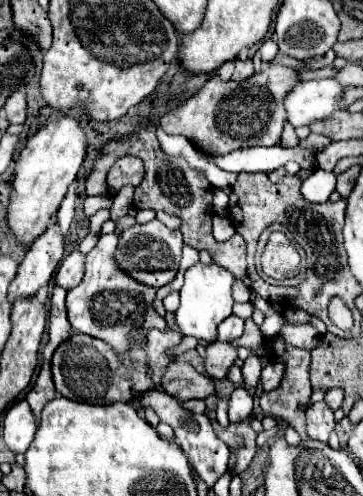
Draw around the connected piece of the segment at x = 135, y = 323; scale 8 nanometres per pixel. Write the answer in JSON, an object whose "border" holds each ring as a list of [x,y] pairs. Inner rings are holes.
{"border":[[[115,232],[101,234],[97,246],[85,256],[83,282],[67,292],[67,314],[77,332],[101,338],[111,344],[117,354],[125,354],[129,348],[129,334],[137,340],[139,334],[147,334],[151,328],[167,328],[167,324],[165,318],[161,318],[153,308],[155,288],[135,282],[115,264],[113,252],[117,250],[117,242],[119,236]]]}

